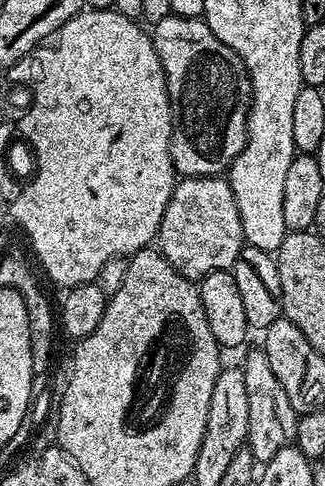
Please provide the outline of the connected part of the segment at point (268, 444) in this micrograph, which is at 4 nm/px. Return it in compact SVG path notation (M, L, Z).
M257 348L251 351L245 358L243 369L248 406L246 445L252 452L254 461L264 464L275 456L275 452L293 442L299 416L291 407L291 402L282 384L276 379L275 372L271 372L271 364L267 364L264 349Z

